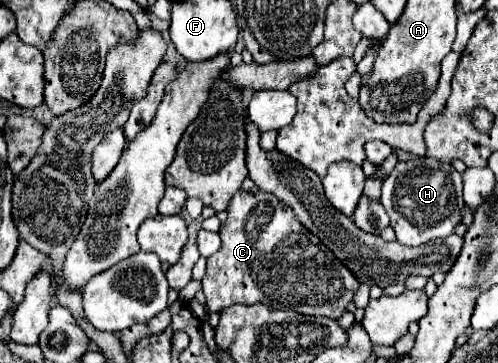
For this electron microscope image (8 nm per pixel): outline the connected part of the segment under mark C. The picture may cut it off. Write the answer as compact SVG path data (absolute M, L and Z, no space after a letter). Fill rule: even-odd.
M264 191L244 195L238 193L228 203L226 215L226 223L222 223L218 231L222 247L212 257L208 257L208 269L202 279L206 307L210 311L222 311L224 307L230 307L234 303L264 303L274 309L296 309L302 315L320 315L330 319L342 317L346 305L352 301L358 289L358 281L314 233L310 233L304 225L300 225L300 221L296 221L296 215L288 205L282 205L272 193Z

